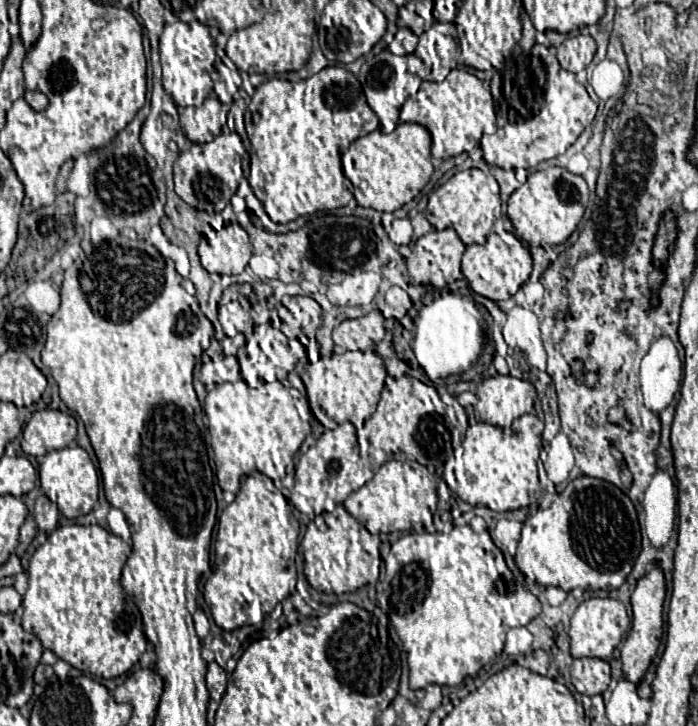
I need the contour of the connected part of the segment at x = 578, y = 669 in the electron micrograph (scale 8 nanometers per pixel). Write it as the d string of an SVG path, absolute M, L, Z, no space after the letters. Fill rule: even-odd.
M577 658L571 666L571 680L579 694L595 696L607 690L609 678L609 664L599 658Z

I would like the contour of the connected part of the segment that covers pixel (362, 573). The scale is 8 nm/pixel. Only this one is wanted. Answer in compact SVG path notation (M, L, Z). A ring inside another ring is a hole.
M339 504L333 513L325 512L325 515L317 515L306 531L300 542L299 551L304 556L304 575L313 589L327 594L345 594L355 592L357 588L378 580L382 563L379 552L380 538L368 532L345 510L343 504ZM331 526L339 530L333 530Z

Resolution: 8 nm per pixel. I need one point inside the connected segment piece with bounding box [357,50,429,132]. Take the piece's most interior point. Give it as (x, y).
(388, 80)

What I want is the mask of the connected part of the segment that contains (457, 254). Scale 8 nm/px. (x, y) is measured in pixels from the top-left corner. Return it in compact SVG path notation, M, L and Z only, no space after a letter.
M453 228L433 230L433 232L425 234L425 236L421 236L417 240L417 244L423 246L427 252L431 252L435 256L441 272L445 274L445 278L449 282L463 278L461 259L465 244L461 242L461 238L457 236L457 232Z

